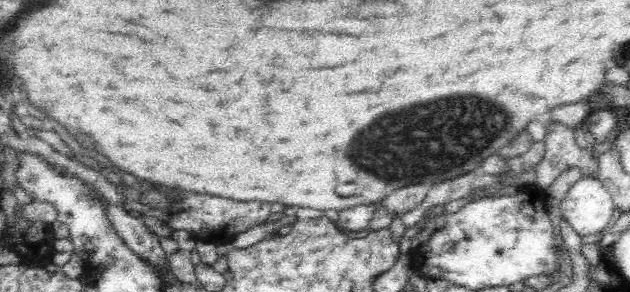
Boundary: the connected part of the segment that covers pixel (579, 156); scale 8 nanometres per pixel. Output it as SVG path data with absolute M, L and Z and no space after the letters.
M551 121L546 125L544 157L535 165L537 187L548 188L571 167L580 167L584 177L597 177L598 160L588 149L580 148L574 137L575 127Z

